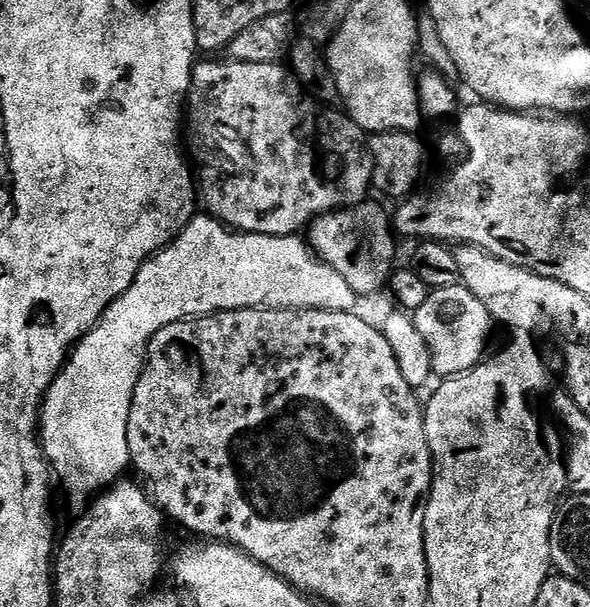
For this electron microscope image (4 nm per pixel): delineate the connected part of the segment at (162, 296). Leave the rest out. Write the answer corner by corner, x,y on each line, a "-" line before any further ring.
199,219
185,226
165,248
138,270
130,290
122,294
83,338
76,343
56,381
48,387
40,410
38,439
55,479
64,487
72,504
84,506
97,494
109,489
130,468
130,450
126,442
126,426
130,422
130,402
134,386
138,386
140,370
148,351
148,343
166,326
179,320
194,320
216,312
233,312
243,308
309,308
331,312
356,312
357,297
334,270
312,251
303,235
271,236
229,230
219,220
209,219
200,232

